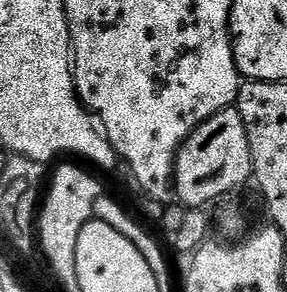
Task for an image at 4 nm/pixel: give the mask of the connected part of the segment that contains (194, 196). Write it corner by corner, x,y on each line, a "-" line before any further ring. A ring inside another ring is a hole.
235,107
218,111
203,121
176,154
174,197
189,210
204,209
211,201
242,188
252,180
250,139
246,135
246,123
242,123
242,115

